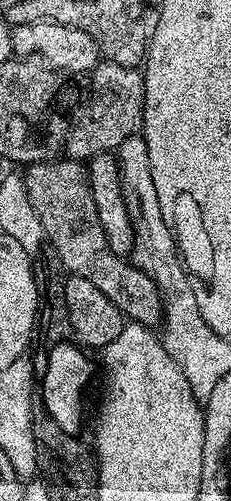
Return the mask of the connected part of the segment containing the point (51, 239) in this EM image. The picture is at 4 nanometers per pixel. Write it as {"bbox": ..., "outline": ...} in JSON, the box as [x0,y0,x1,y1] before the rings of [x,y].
{"bbox":[22,160,163,327],"outline":[[[52,160],[33,162],[22,175],[25,192],[44,228],[44,239],[55,250],[62,269],[68,275],[87,278],[101,288],[113,304],[123,313],[124,319],[140,322],[143,326],[158,327],[163,321],[163,298],[154,280],[144,270],[136,268],[126,257],[115,255],[106,240],[98,220],[88,186],[88,171],[79,160]]]}

